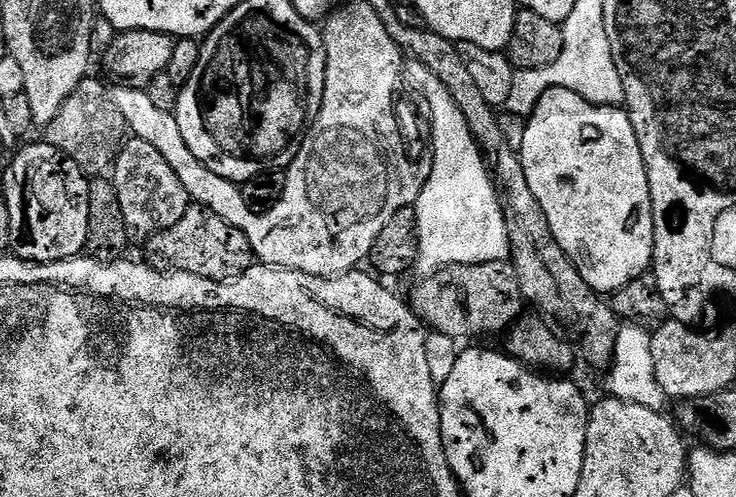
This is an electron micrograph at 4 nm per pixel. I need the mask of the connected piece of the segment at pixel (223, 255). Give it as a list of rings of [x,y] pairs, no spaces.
[[[192,206],[187,212],[188,209],[167,231],[155,237],[156,245],[152,248],[153,256],[150,261],[153,269],[175,270],[180,274],[200,276],[204,280],[217,282],[235,280],[248,271],[250,249],[244,235],[235,228],[229,228],[224,221],[199,206]]]

